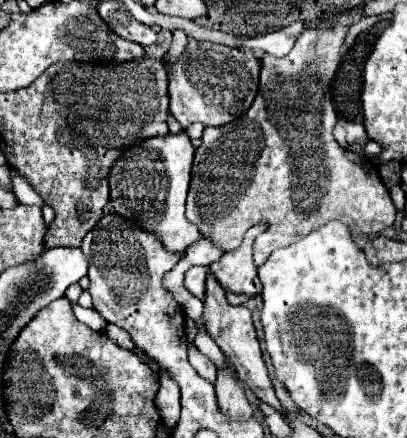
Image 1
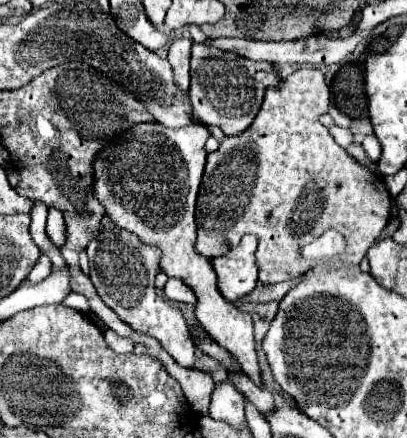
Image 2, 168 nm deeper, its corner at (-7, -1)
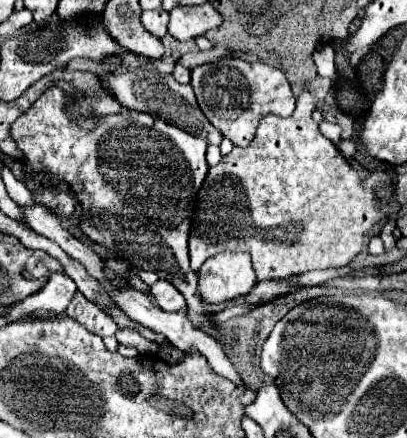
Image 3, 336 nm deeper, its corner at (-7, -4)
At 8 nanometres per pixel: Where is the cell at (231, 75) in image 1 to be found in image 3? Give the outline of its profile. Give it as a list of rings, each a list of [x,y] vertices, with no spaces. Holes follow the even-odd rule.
[[[221,57],[213,63],[191,69],[191,87],[195,89],[197,103],[199,103],[201,111],[205,113],[205,117],[237,147],[247,147],[253,141],[253,133],[263,115],[273,113],[279,117],[289,117],[295,109],[295,97],[291,93],[291,85],[289,85],[285,73],[275,67],[269,67],[265,63],[247,63],[247,61],[233,59],[233,57]]]

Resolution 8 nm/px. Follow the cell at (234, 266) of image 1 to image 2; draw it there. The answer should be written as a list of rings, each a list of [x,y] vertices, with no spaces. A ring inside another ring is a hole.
[[[247,234],[243,236],[243,240],[239,242],[239,246],[235,246],[233,250],[229,250],[229,254],[225,256],[219,256],[219,258],[213,258],[211,264],[217,272],[217,282],[219,282],[219,290],[223,294],[225,300],[229,302],[237,302],[243,294],[251,292],[255,286],[257,286],[257,264],[255,264],[255,250],[257,250],[257,236],[253,234]]]

